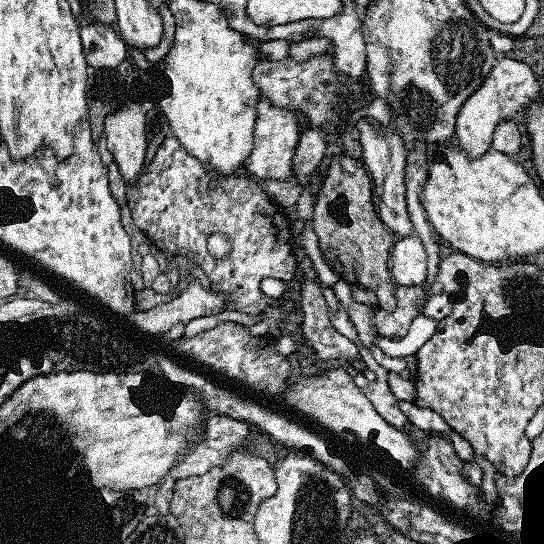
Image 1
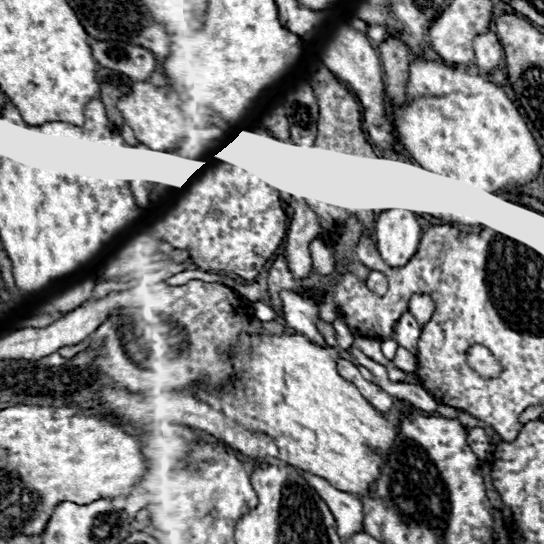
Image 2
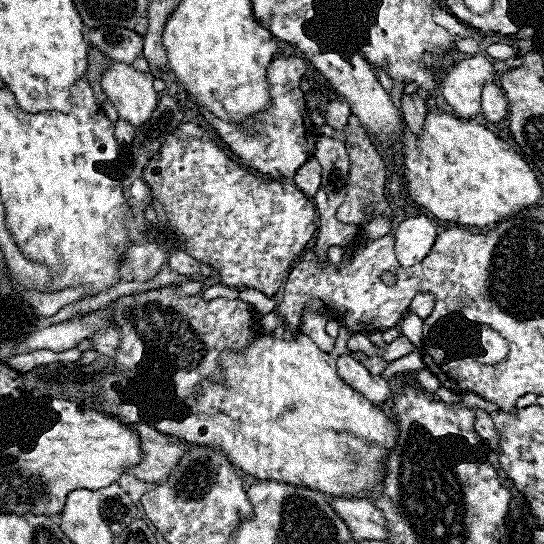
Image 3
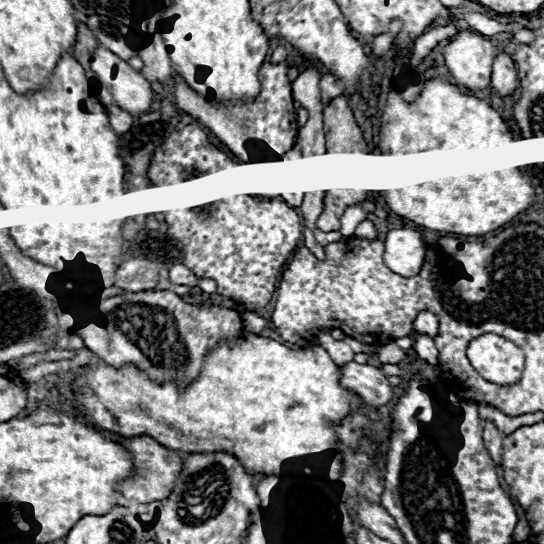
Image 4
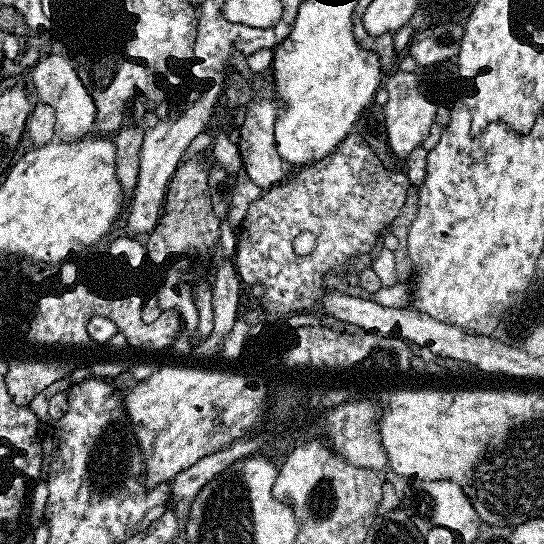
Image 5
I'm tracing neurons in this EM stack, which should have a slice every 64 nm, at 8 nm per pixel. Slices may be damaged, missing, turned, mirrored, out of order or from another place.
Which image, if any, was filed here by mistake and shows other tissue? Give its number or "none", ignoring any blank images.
none

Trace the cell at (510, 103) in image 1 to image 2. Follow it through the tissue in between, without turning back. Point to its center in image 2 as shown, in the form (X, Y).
(470, 14)

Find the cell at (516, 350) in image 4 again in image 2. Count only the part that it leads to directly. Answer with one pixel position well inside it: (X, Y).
(480, 358)

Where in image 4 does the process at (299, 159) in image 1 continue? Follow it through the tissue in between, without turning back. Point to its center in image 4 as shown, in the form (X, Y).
(330, 86)

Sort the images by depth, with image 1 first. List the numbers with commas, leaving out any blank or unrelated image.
1, 5, 2, 3, 4

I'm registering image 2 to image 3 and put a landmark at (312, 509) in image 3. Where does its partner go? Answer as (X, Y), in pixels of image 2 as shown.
(302, 488)

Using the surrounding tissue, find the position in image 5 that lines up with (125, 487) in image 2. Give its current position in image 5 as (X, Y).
(403, 459)

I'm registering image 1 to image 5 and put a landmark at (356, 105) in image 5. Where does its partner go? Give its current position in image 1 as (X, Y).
(168, 108)

